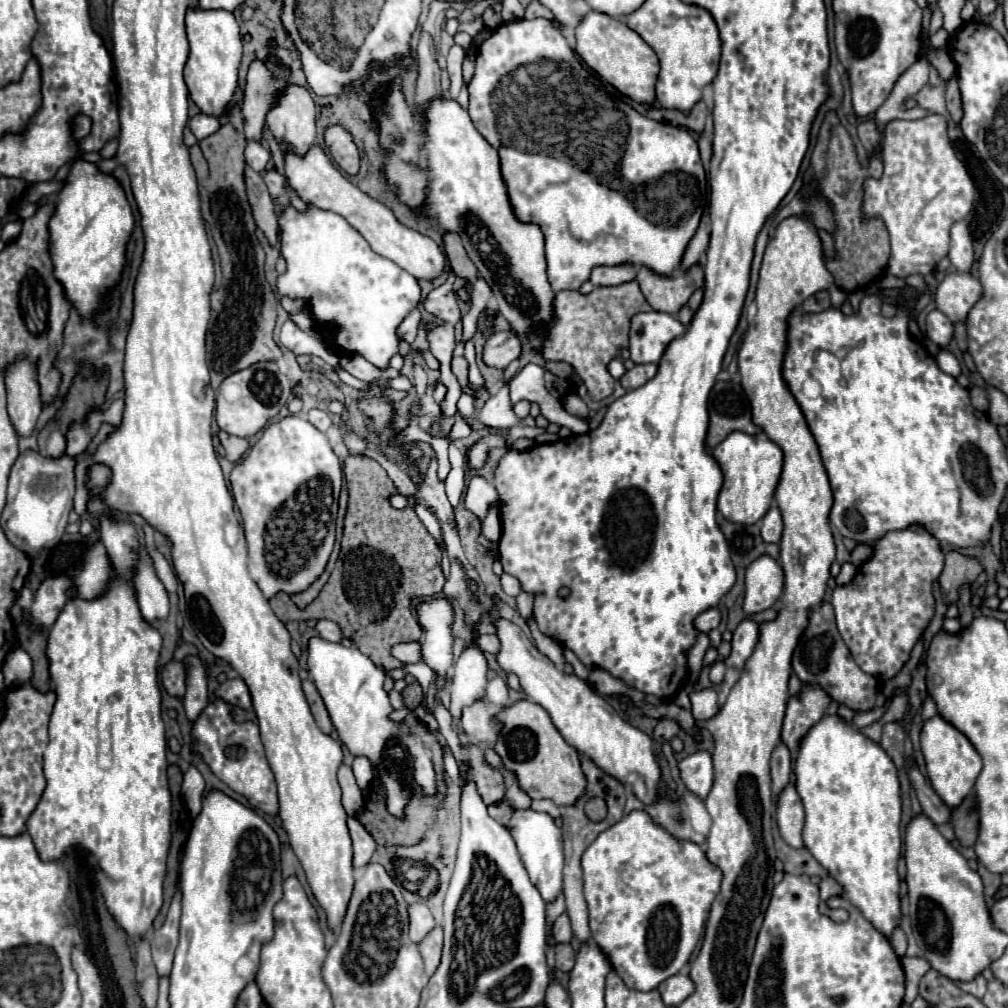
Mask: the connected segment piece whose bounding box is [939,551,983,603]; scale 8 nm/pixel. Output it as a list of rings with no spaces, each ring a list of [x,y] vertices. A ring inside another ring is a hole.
[[[949,551],[945,555],[945,569],[939,577],[939,583],[941,583],[943,593],[945,593],[945,601],[955,603],[959,585],[961,583],[971,585],[979,577],[981,571],[983,571],[983,567],[981,567],[979,559],[961,555],[959,551]]]

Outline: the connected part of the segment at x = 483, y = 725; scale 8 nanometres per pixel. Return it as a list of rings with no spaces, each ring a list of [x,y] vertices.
[[[477,701],[475,705],[463,709],[461,729],[463,729],[463,733],[467,735],[467,739],[471,739],[471,741],[473,741],[473,739],[483,741],[483,743],[487,745],[487,753],[485,753],[487,761],[489,761],[493,767],[497,767],[497,769],[503,773],[505,779],[515,781],[515,775],[501,767],[501,759],[499,759],[499,755],[493,751],[493,745],[495,745],[495,741],[497,741],[497,733],[499,733],[499,729],[501,729],[501,725],[495,723],[493,715],[487,711],[487,705],[485,705],[483,701]]]

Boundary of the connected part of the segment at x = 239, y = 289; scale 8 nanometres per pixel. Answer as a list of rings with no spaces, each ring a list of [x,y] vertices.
[[[233,105],[233,109],[227,111],[227,123],[189,149],[199,181],[201,213],[215,239],[223,269],[223,283],[211,293],[211,321],[207,331],[207,363],[211,369],[213,389],[217,389],[231,373],[241,371],[257,361],[281,359],[281,349],[273,341],[277,299],[263,273],[265,251],[255,237],[255,221],[243,183],[245,143],[247,139],[243,133],[241,109],[239,105]]]

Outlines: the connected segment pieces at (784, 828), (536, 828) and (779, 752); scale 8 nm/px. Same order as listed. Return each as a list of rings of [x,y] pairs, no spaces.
[[[787,785],[779,795],[777,795],[777,803],[775,803],[775,817],[779,823],[779,831],[783,835],[783,839],[791,845],[791,847],[803,847],[803,839],[801,839],[801,831],[803,831],[803,803],[801,797],[797,795],[795,785]]]
[[[517,809],[513,811],[509,831],[517,843],[525,869],[531,877],[531,883],[539,889],[545,903],[553,903],[557,895],[563,891],[563,841],[561,829],[555,825],[553,817],[547,813],[537,813],[533,809]]]
[[[781,741],[771,755],[771,789],[773,793],[779,793],[789,783],[791,773],[791,751]]]

